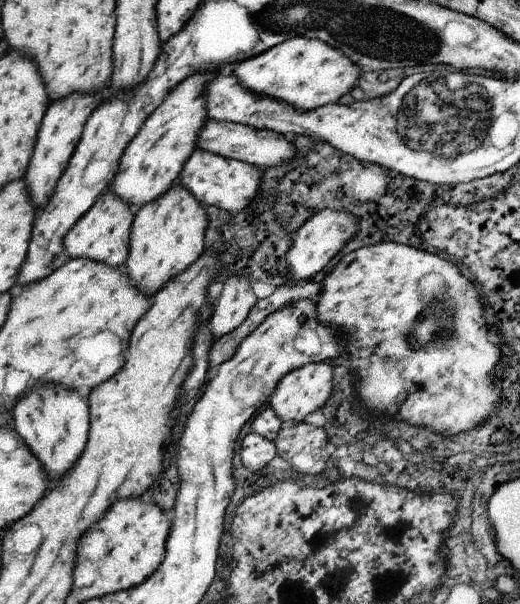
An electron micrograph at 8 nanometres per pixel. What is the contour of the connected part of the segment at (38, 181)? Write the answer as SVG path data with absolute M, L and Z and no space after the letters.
M70 93L68 97L64 99L58 99L58 101L52 101L48 103L46 107L46 115L44 115L44 123L38 131L38 137L36 137L36 145L34 145L34 155L32 155L32 165L28 165L28 173L24 175L24 181L26 185L30 183L30 193L32 193L32 203L36 207L36 211L44 209L44 205L48 205L60 177L64 175L66 167L68 167L68 161L72 159L72 153L76 151L80 139L82 139L82 131L86 127L86 121L88 117L96 111L100 101L94 101L94 95L90 93Z

